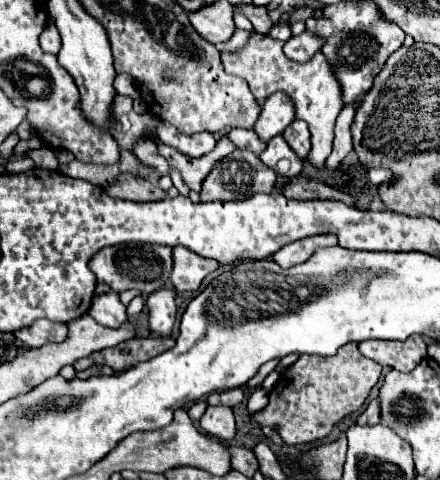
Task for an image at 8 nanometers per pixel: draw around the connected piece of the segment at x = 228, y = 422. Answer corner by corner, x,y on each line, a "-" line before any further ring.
208,407
200,419
200,427
222,441
230,441
236,435
234,413
230,407

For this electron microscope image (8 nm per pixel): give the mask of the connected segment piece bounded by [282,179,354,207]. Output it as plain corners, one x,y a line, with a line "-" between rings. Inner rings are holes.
292,179
290,185
284,187
282,191
284,197
288,199
298,199
298,201
310,201
310,199
334,199
342,201
350,207
354,207
354,197
346,195
342,191
336,191
320,181
302,181
302,179

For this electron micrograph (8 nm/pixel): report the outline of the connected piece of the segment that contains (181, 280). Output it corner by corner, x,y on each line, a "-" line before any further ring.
174,247
174,269
172,269
172,285
176,291
198,291
204,277
218,269
218,261
202,259
194,255
186,247

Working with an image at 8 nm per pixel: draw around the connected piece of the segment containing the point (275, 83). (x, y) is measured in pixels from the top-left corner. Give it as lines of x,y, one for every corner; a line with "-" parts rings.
252,33
248,43
240,51
222,51
222,63
230,75
246,79
252,95
256,97
256,101
260,105
264,103
264,99
268,95
276,93
276,91
284,91
286,95
290,95
290,99
296,105
296,119
304,119
310,125
312,151
308,155
308,161
316,167
322,167
332,151
334,121
344,107
342,87
336,81
336,75
334,75
328,59
322,57
322,51
318,51
306,63
296,63
284,55
282,47
284,47
282,41
276,41
268,35

